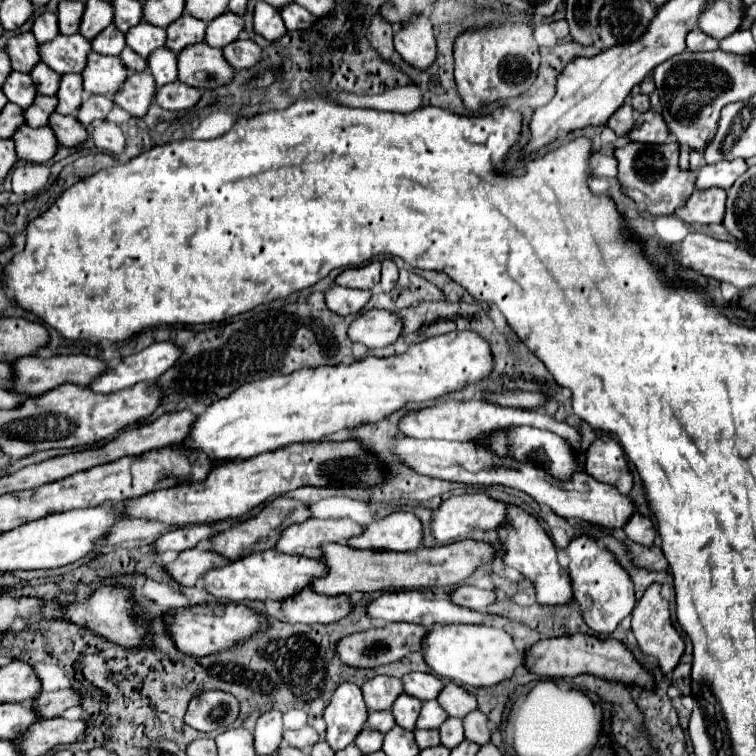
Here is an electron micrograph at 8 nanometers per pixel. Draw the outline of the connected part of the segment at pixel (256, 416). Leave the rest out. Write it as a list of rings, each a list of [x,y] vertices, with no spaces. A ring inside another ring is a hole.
[[[462,330],[462,332],[432,336],[428,340],[412,344],[404,354],[396,354],[396,356],[386,356],[386,358],[366,356],[348,366],[338,364],[338,366],[322,366],[322,368],[302,368],[288,376],[268,376],[264,380],[242,384],[228,398],[216,400],[212,406],[208,406],[206,412],[196,418],[190,436],[184,440],[184,446],[204,452],[214,462],[248,460],[262,452],[284,448],[288,444],[316,442],[338,430],[354,430],[362,424],[384,420],[410,402],[420,404],[420,402],[436,400],[444,394],[458,392],[470,384],[482,382],[490,376],[492,368],[494,368],[494,358],[492,358],[490,342],[474,330]]]

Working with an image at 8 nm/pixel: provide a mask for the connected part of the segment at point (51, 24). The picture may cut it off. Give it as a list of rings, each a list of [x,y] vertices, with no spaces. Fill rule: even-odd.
[[[52,12],[40,14],[40,16],[36,18],[34,26],[32,26],[32,32],[34,32],[34,36],[36,36],[36,40],[38,40],[40,44],[54,40],[54,38],[60,34],[60,30],[58,30],[58,16],[52,14]]]

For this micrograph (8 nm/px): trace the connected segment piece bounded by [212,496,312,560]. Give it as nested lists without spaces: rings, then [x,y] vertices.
[[[282,496],[282,498],[276,498],[272,504],[268,504],[266,508],[262,508],[262,512],[256,516],[256,518],[250,518],[242,524],[236,524],[234,528],[226,530],[226,532],[220,532],[212,538],[212,542],[216,544],[214,546],[214,552],[230,558],[230,560],[240,560],[244,556],[250,556],[252,552],[256,552],[256,542],[258,542],[258,550],[264,550],[264,548],[270,548],[270,542],[272,542],[272,548],[276,544],[276,540],[280,538],[282,530],[286,526],[292,526],[292,524],[298,524],[298,522],[304,522],[312,516],[308,504],[300,502],[300,500],[294,500],[294,498],[288,498],[288,496]]]

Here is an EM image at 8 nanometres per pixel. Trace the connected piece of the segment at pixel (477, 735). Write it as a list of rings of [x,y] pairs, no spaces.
[[[476,710],[476,712],[470,712],[466,718],[464,718],[464,732],[466,732],[466,738],[476,742],[476,744],[488,744],[490,742],[490,730],[488,730],[488,718]]]

